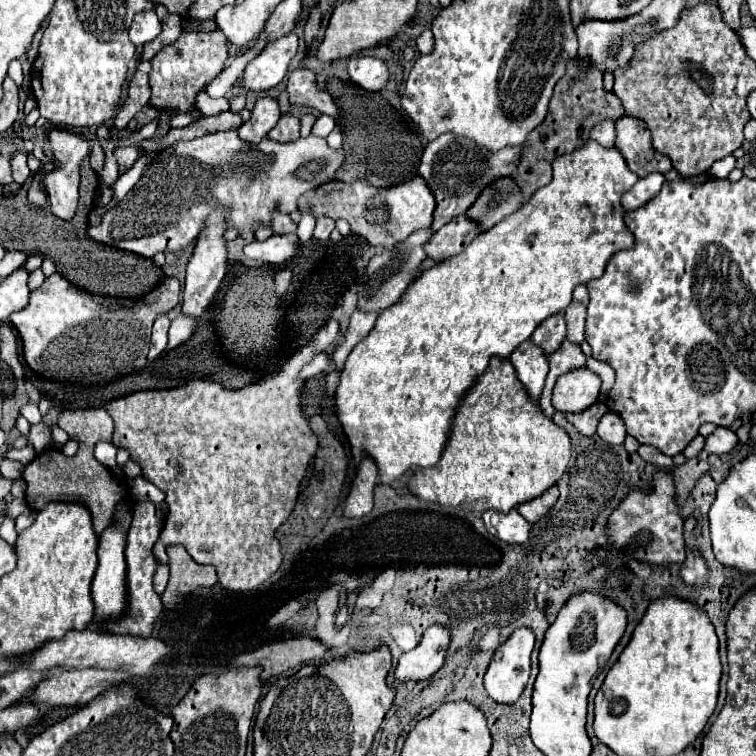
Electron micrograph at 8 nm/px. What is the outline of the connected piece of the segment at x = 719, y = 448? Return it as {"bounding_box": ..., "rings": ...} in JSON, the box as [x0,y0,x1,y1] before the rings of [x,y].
{"bounding_box":[705,427,737,455],"rings":[[[717,427],[713,431],[713,435],[707,437],[705,441],[705,451],[715,453],[715,455],[723,455],[729,453],[733,447],[737,445],[737,435],[733,429],[729,427]]]}

